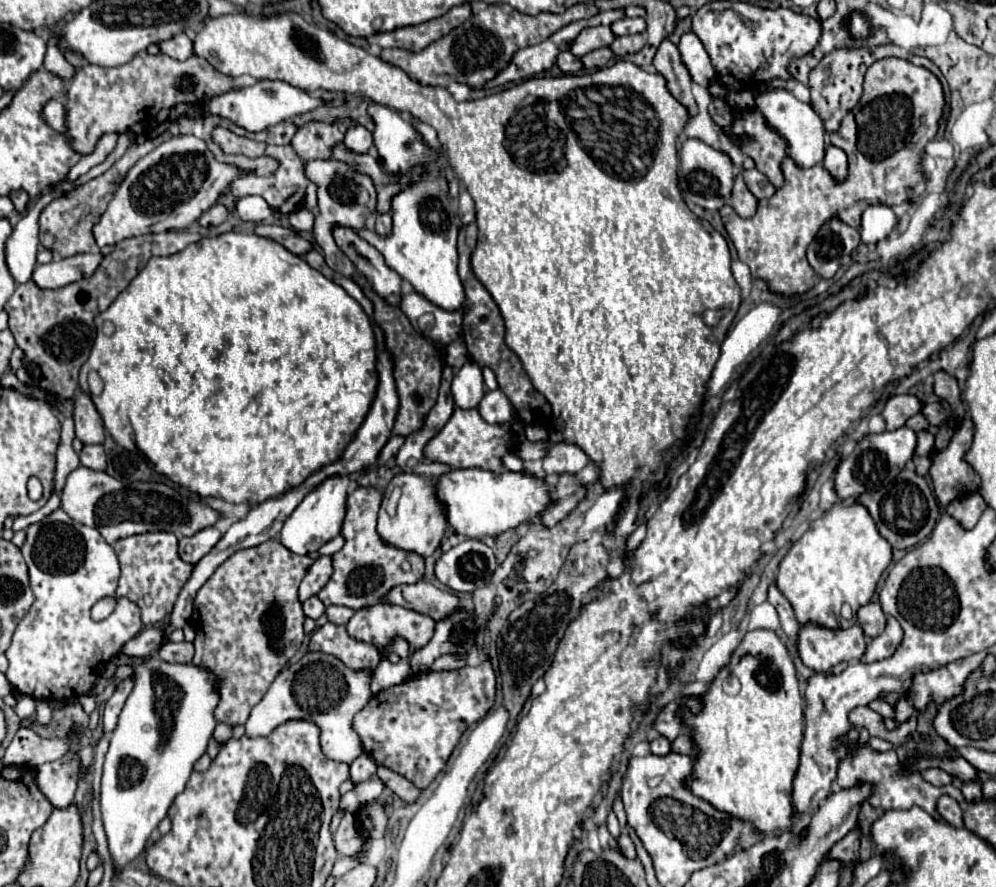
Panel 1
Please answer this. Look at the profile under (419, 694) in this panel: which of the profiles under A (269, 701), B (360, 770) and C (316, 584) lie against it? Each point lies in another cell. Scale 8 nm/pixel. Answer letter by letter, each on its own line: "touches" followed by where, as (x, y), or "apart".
A: touches (352, 721)
B: touches (371, 758)
C: apart

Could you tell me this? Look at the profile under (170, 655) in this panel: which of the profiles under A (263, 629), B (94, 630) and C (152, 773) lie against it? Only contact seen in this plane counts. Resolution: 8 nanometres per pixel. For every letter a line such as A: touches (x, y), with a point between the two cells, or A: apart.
A: touches (193, 652)
B: apart
C: touches (172, 662)

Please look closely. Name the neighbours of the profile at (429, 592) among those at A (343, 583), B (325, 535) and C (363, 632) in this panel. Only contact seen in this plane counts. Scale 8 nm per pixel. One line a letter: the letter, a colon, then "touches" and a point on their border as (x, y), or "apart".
A: touches (402, 584)
B: apart
C: touches (411, 609)

